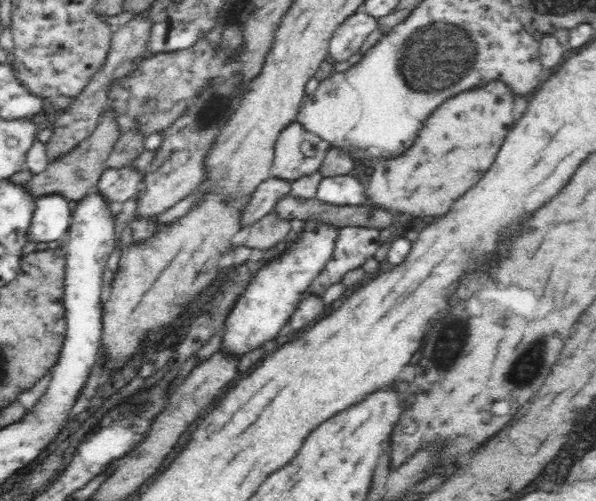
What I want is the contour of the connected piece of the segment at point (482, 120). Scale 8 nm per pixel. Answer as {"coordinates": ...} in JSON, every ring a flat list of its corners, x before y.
{"coordinates":[[498,79,447,99,425,121,421,135,416,137,417,143,413,143,405,155,397,159,381,159,377,163,367,187,369,201,379,208,417,217,445,215,449,207,493,165,505,135,513,127,513,107,515,98,509,85]]}

